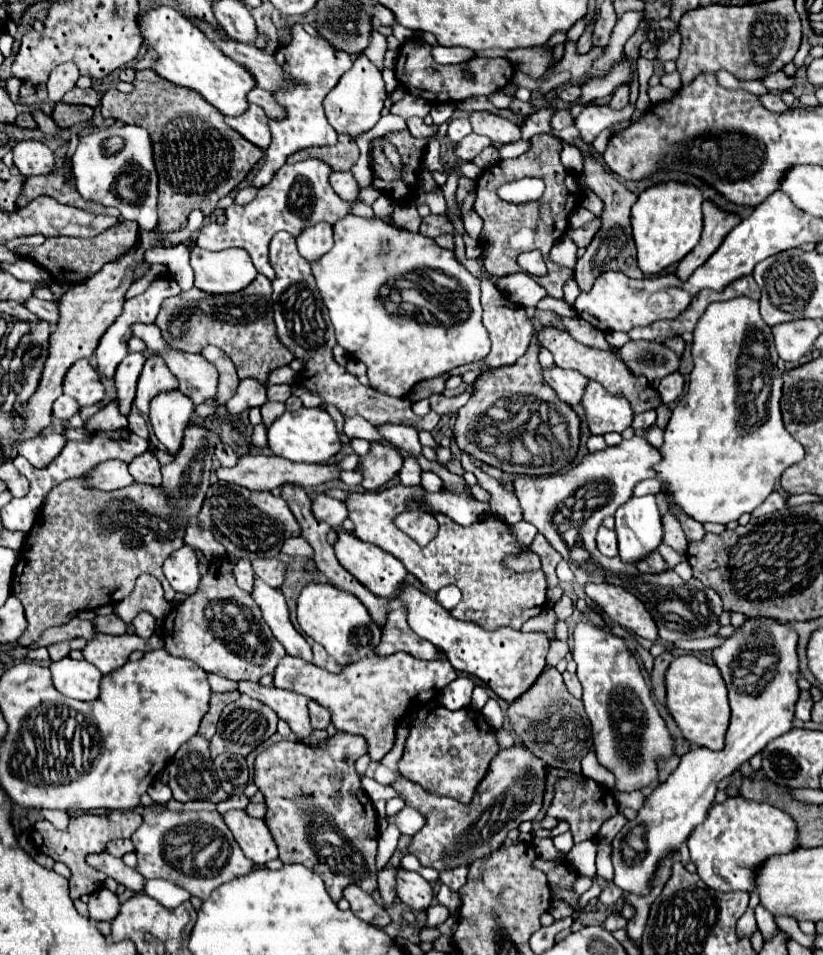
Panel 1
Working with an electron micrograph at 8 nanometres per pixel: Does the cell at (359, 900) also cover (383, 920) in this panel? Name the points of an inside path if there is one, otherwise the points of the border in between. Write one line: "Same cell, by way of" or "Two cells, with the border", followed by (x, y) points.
Same cell, by way of (381, 917)

